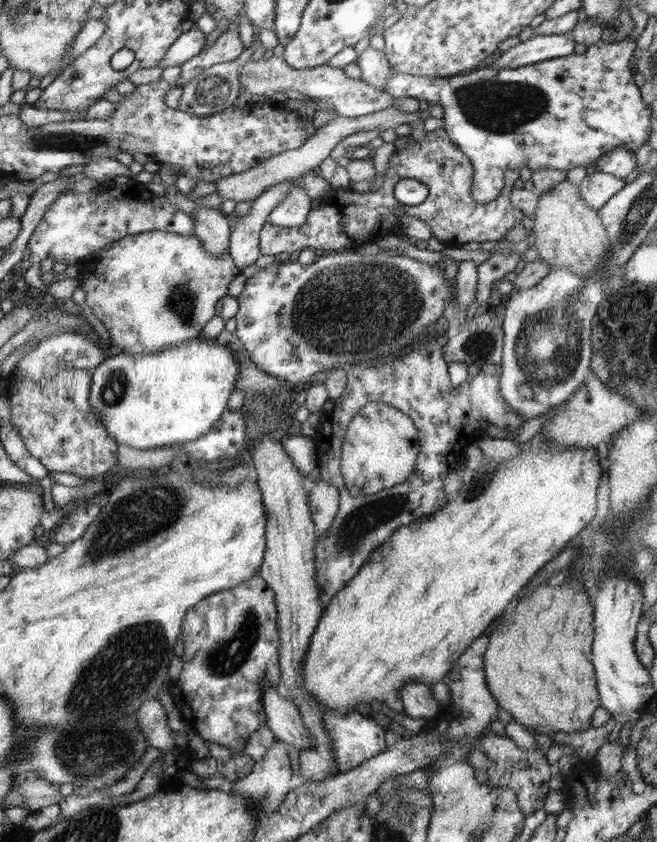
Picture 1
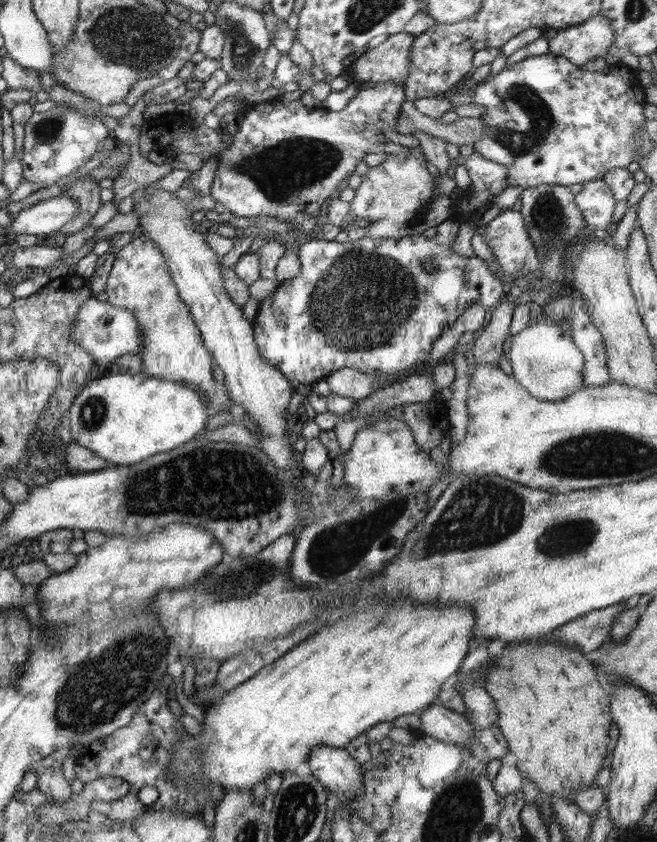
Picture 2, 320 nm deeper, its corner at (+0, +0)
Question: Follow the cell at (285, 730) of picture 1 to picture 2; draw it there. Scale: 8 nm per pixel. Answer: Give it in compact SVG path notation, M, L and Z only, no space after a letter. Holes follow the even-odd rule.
M317 746L312 749L307 762L312 775L326 790L348 801L356 801L358 797L362 797L362 776L367 767L358 764L346 749Z

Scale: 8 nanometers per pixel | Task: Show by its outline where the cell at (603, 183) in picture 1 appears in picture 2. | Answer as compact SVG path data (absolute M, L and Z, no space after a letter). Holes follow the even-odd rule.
M604 179L584 183L575 195L575 201L583 214L583 220L592 229L601 229L612 220L612 212L617 200Z

